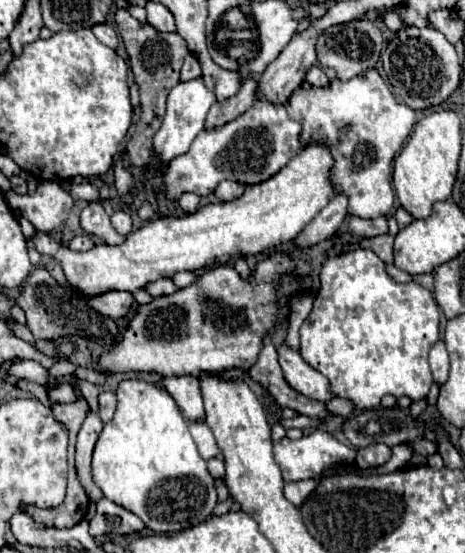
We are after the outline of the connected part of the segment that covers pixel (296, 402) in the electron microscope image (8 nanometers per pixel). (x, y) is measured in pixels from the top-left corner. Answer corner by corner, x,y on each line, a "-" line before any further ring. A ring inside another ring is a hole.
264,336
262,352
258,356
258,362
250,368
250,376
258,384
268,388
268,392
274,396
278,406
292,408
298,414
306,414
306,416
318,416
318,418
328,418
330,416
324,402
310,400
310,398
298,394
296,390
292,390
286,384
286,380
282,376
282,368
278,364
278,354
276,354
276,348
274,348
270,336

